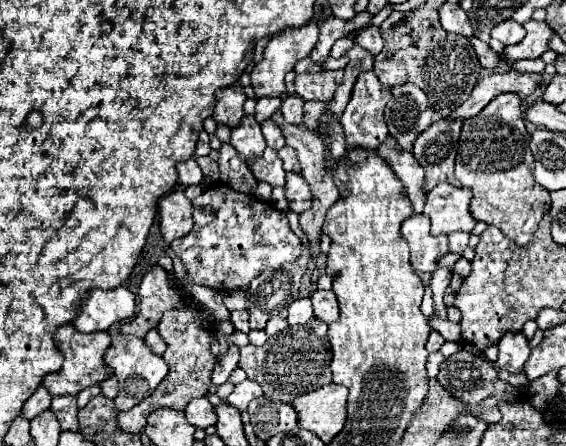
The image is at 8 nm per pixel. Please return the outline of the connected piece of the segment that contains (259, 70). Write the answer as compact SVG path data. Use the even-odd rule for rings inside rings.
M313 20L311 24L297 28L297 30L287 30L283 34L277 34L269 40L269 46L263 54L263 60L251 70L251 86L255 90L255 98L263 96L283 96L285 92L285 74L295 68L295 64L303 58L309 56L317 42L317 22Z

